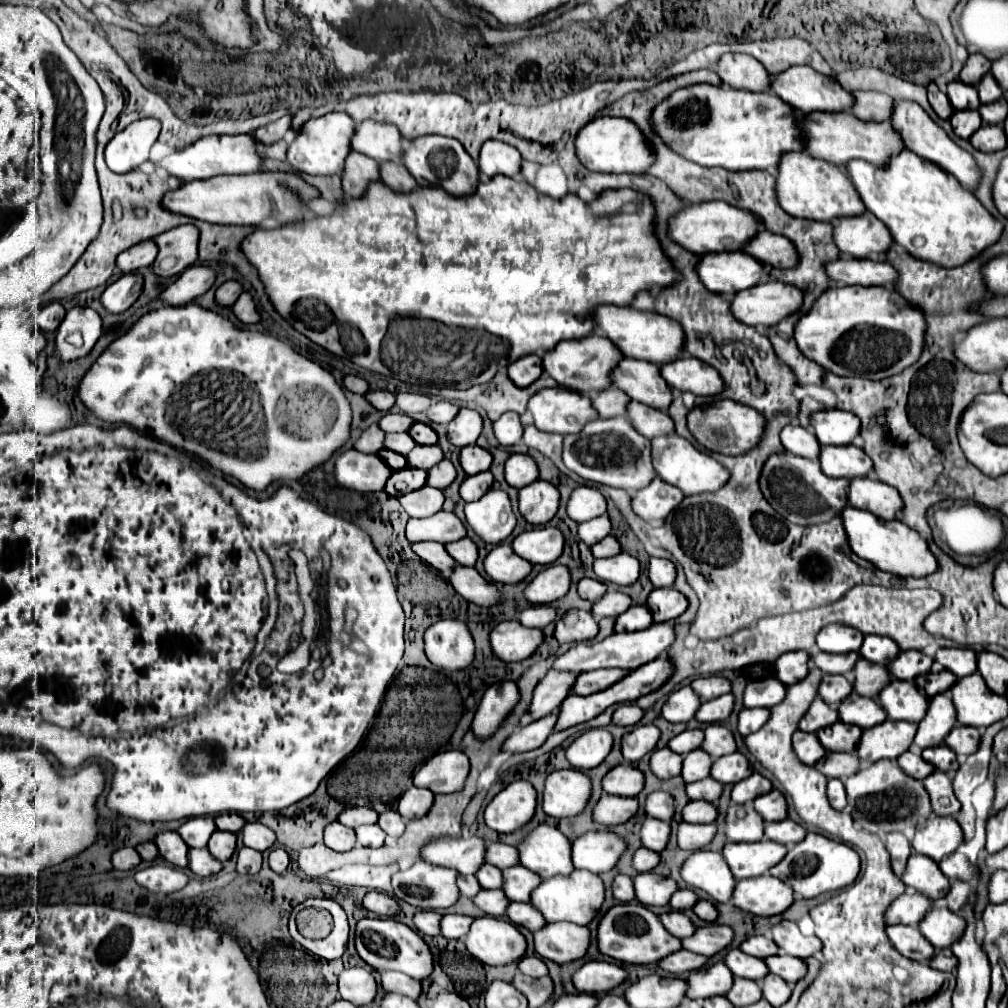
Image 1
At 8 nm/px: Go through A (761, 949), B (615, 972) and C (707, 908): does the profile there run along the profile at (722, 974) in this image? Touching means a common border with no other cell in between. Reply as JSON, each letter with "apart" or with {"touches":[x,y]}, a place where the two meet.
{"A":"apart","B":"apart","C":"apart"}

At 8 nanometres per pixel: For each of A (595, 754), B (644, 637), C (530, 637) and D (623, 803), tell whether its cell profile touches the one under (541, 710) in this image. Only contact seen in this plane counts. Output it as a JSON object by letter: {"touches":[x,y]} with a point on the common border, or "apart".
{"A":"apart","B":{"touches":[564,671]},"C":"apart","D":"apart"}

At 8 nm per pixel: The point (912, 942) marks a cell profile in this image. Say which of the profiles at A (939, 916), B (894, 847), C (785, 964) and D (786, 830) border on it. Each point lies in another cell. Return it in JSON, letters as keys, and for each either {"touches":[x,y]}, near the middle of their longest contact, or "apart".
{"A":{"touches":[924,938]},"B":"apart","C":"apart","D":"apart"}

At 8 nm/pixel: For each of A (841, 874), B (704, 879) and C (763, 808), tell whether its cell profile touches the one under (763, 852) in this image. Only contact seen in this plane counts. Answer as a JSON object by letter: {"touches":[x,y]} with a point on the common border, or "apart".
{"A":{"touches":[779,861]},"B":{"touches":[728,867]},"C":"apart"}

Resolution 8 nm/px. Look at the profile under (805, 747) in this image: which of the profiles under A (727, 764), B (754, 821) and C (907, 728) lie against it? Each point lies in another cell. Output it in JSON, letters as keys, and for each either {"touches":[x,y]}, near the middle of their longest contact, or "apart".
{"A":"apart","B":"apart","C":"apart"}

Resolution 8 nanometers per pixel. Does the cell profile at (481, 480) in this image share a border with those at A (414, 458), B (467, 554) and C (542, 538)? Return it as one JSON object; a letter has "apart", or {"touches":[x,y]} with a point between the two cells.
{"A":"apart","B":"apart","C":"apart"}

